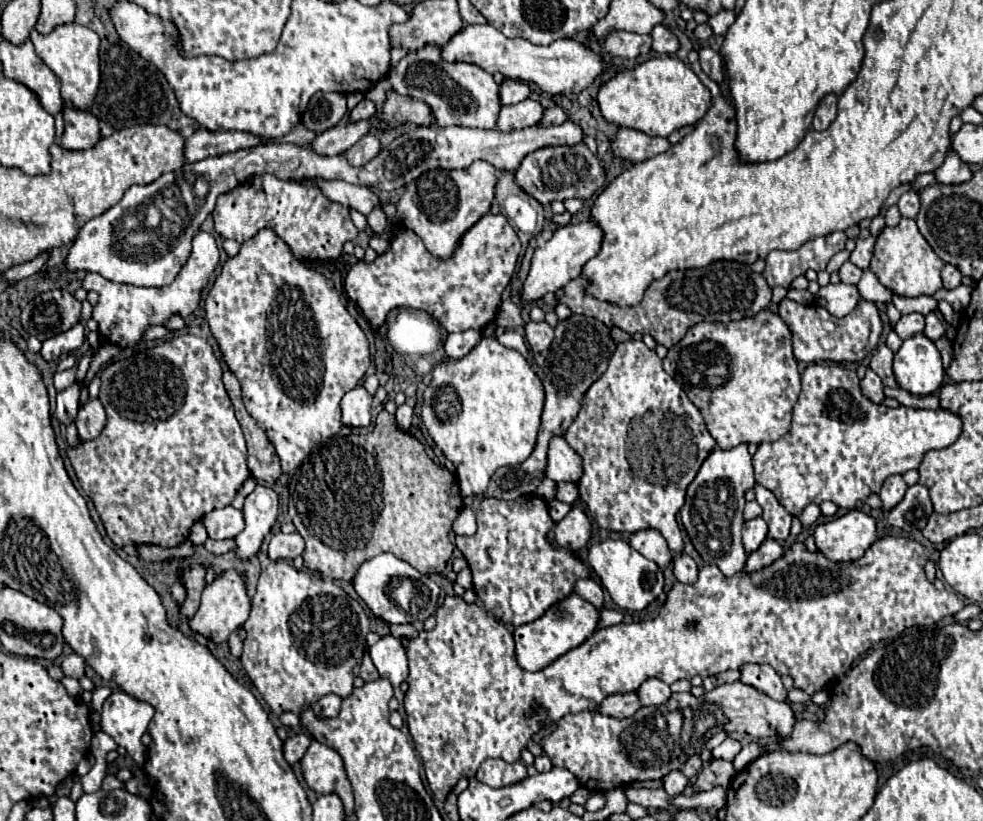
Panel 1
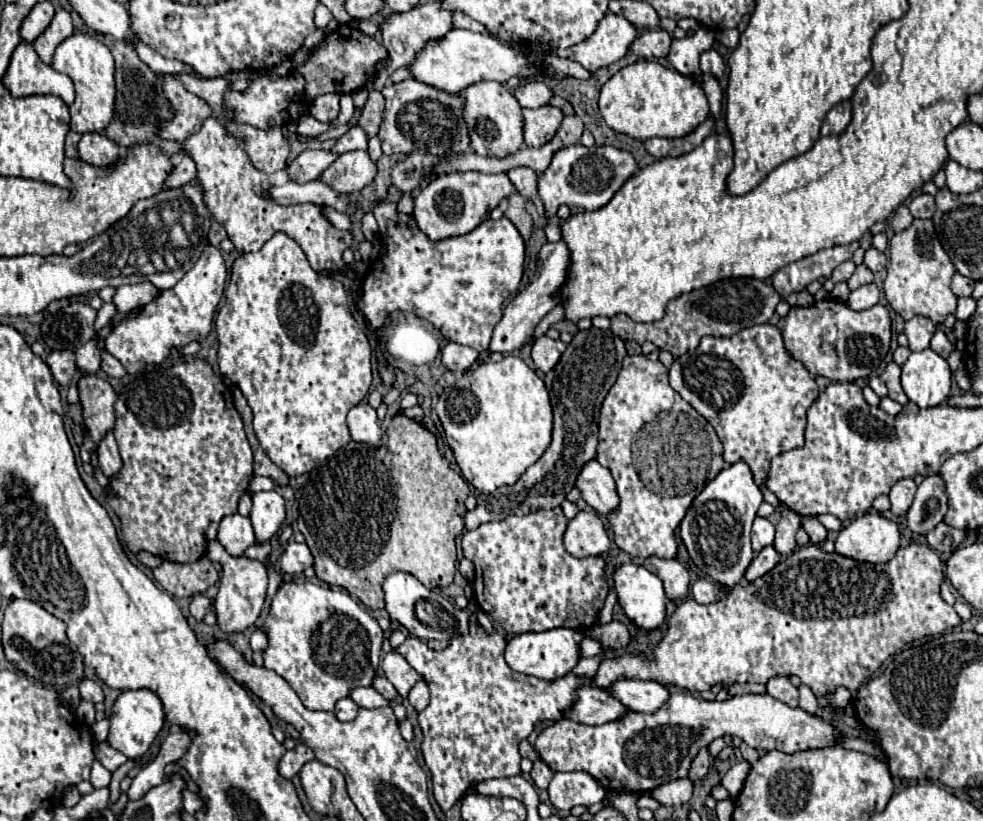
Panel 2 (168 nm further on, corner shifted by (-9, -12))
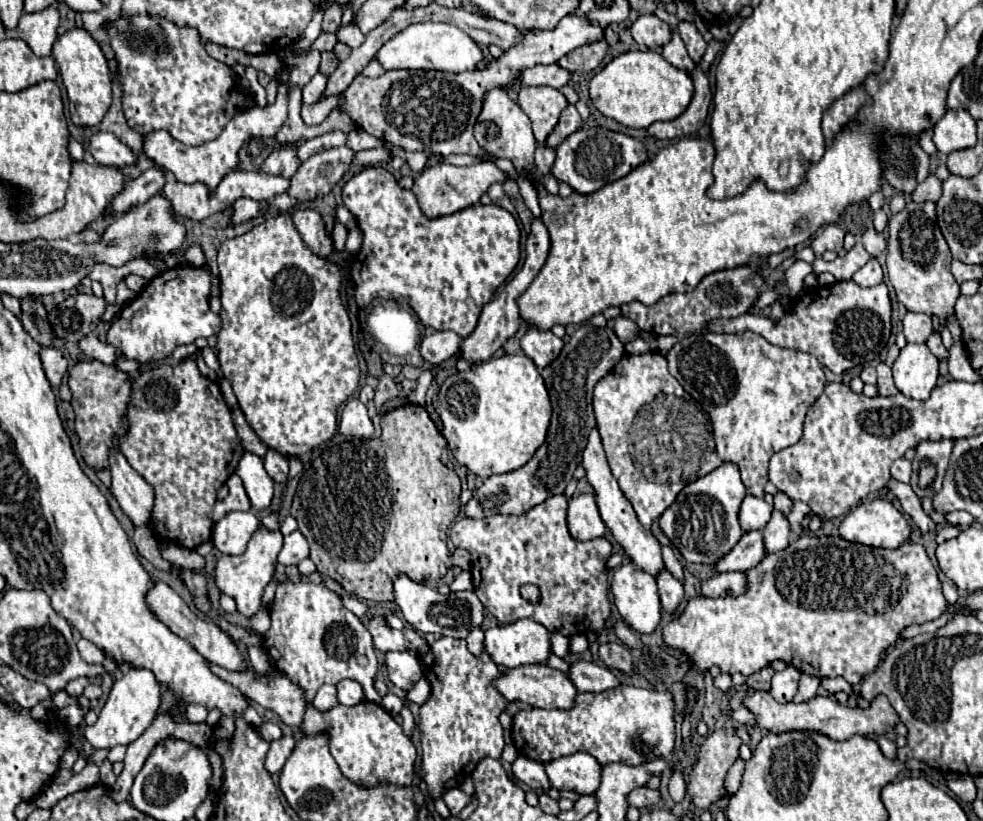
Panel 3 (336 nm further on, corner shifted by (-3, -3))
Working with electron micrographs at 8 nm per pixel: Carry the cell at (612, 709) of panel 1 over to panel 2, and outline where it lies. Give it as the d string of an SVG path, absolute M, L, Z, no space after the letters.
M582 687L582 691L578 691L578 703L574 703L564 717L584 725L602 725L622 717L624 713L626 707L608 691L602 691L600 687Z

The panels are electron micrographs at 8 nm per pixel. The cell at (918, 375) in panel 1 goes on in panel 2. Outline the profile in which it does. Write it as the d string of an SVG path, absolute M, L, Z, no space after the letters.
M932 349L910 353L902 365L902 389L918 407L936 407L950 393L950 367Z

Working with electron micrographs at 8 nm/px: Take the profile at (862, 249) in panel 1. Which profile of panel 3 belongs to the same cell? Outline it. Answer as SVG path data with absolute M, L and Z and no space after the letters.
M870 228L862 234L862 244L872 258L878 258L886 252L886 238L884 238L884 234L876 232L874 228Z

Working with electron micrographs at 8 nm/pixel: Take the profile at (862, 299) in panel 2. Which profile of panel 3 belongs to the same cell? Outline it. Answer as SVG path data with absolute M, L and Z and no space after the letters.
M872 258L868 264L864 264L864 266L852 276L852 280L854 280L858 286L862 286L862 288L872 288L872 286L880 284L880 282L882 282L882 268L880 268L878 260Z

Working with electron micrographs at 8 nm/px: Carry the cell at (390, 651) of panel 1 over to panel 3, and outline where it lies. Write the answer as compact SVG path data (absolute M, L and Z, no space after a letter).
M386 652L384 660L388 668L388 678L392 680L394 686L402 690L410 690L422 678L418 658L408 652Z

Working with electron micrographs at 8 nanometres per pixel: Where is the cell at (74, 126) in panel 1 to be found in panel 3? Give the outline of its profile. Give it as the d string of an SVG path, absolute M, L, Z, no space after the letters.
M102 130L92 134L86 150L102 166L124 168L124 166L132 166L136 162L136 156L128 146L124 146L114 134L102 132Z

